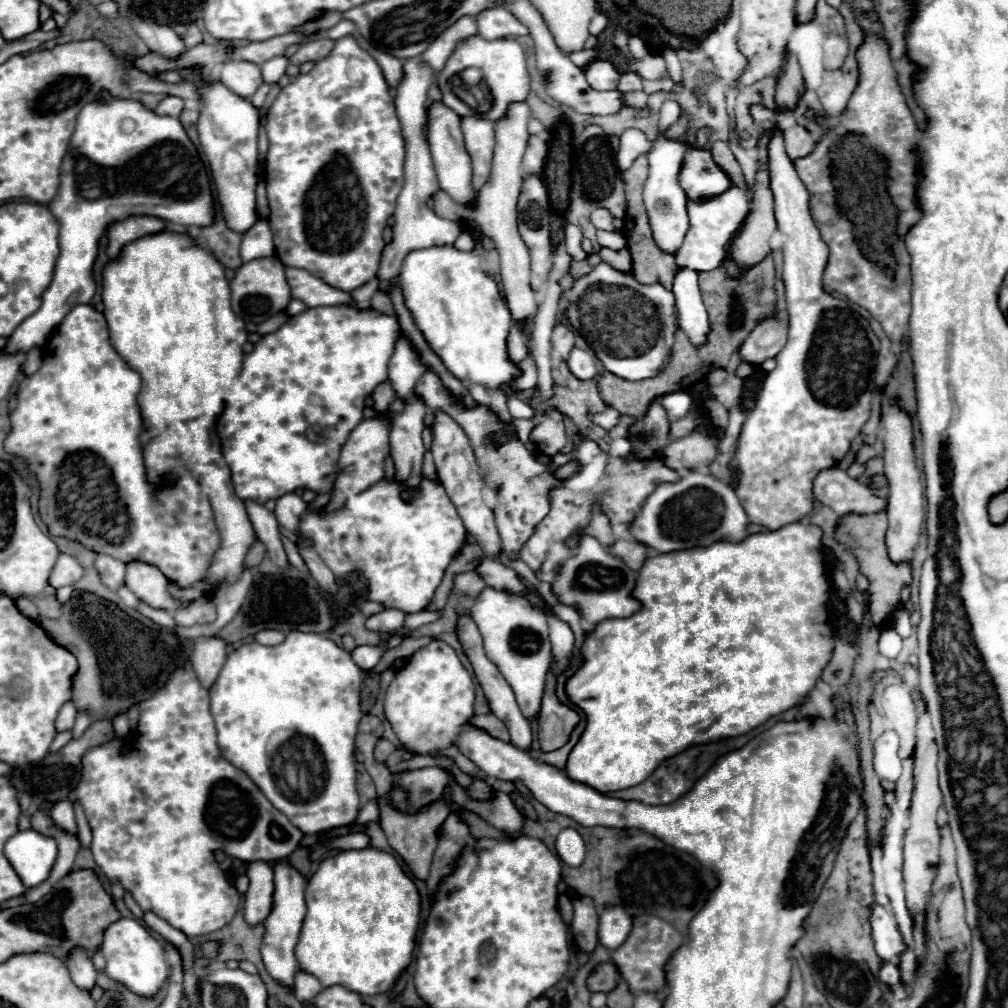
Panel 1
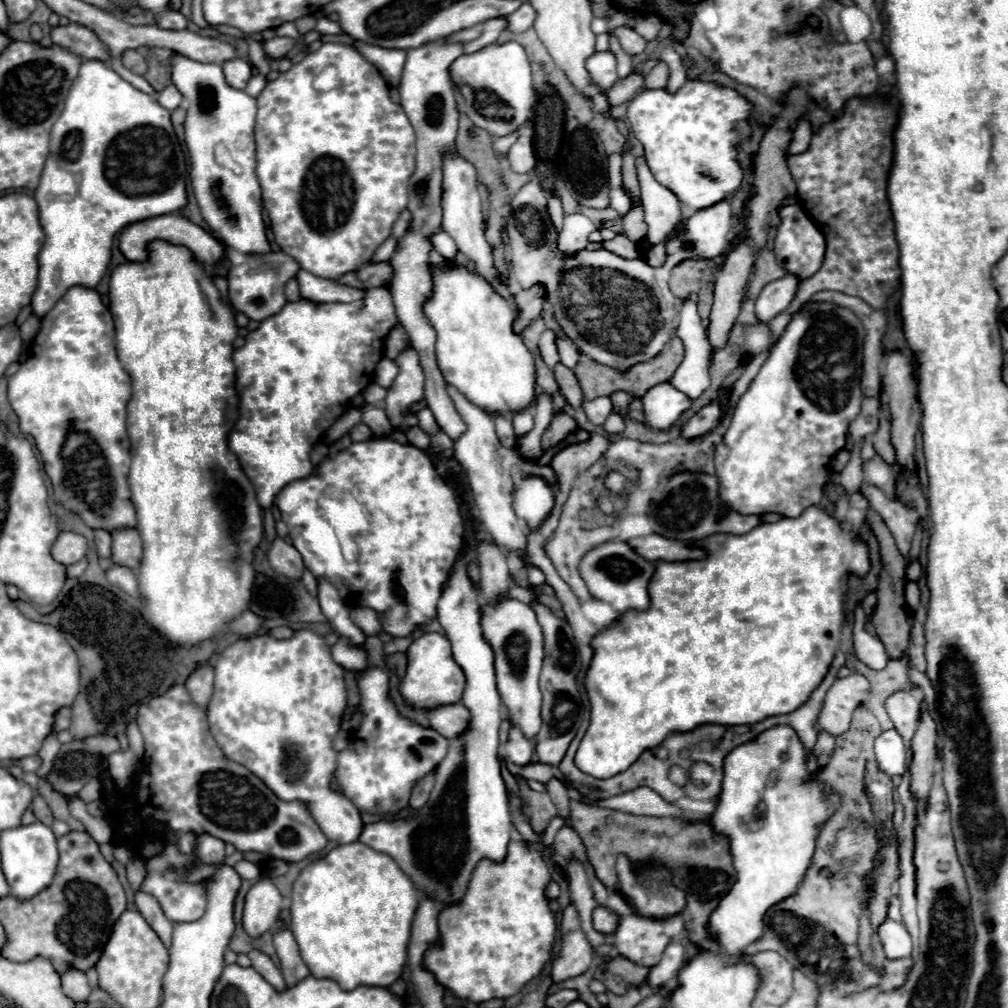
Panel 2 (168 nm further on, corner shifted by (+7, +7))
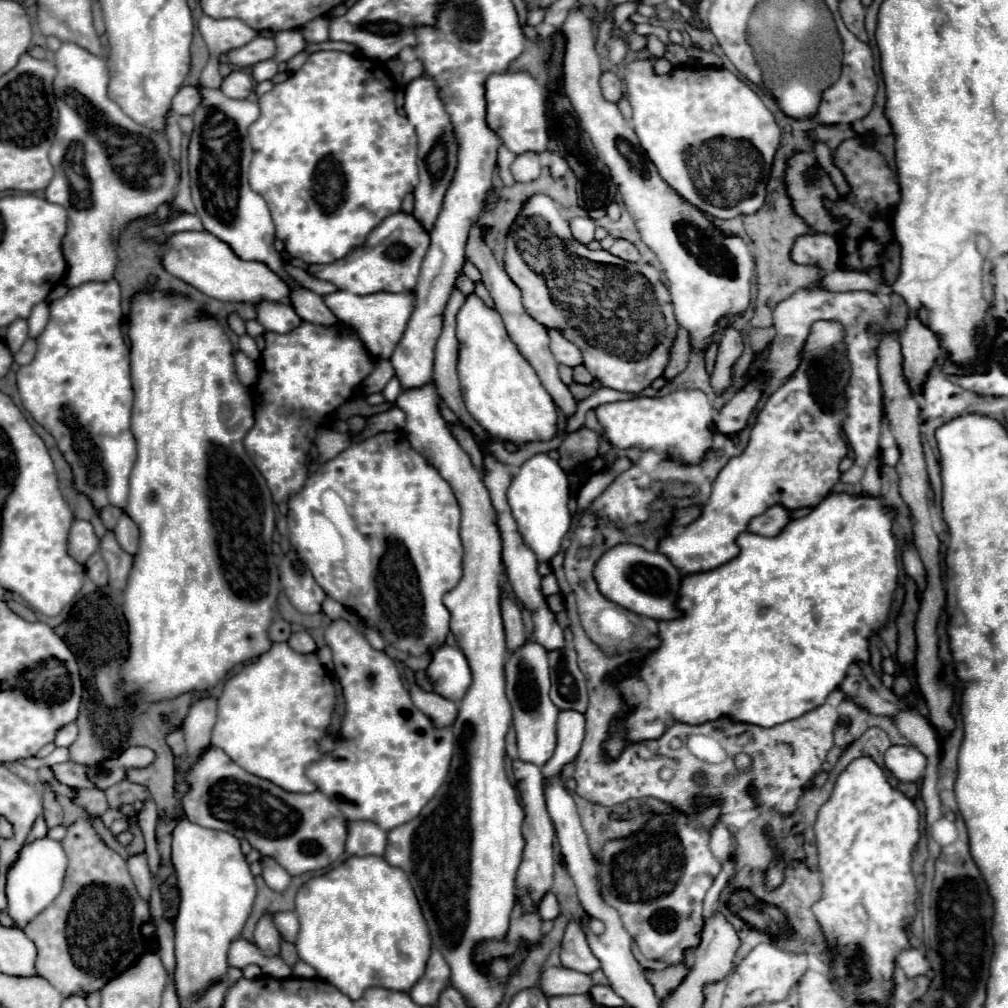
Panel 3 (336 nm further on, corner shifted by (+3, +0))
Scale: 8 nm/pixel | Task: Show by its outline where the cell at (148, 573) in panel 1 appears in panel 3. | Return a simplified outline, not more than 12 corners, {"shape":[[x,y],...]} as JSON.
{"shape":[[122,514],[114,534],[128,554],[136,554],[138,528]]}

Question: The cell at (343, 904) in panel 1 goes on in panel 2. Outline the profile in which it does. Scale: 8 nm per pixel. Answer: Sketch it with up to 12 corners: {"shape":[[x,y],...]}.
{"shape":[[338,845],[298,875],[290,929],[346,991],[400,977],[418,907],[390,855]]}

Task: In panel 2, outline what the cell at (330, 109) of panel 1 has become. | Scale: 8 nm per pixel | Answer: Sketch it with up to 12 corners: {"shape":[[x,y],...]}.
{"shape":[[324,43],[256,97],[276,245],[358,271],[406,209],[414,129]]}

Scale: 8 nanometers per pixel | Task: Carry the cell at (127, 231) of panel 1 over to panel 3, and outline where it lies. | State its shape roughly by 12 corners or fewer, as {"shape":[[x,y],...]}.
{"shape":[[210,232],[172,234],[162,264],[216,300],[292,304],[264,262]]}

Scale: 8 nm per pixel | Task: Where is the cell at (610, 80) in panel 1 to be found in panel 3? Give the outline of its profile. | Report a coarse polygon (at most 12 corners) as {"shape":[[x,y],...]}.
{"shape":[[614,72],[600,78],[602,94],[608,102],[618,102],[622,82]]}

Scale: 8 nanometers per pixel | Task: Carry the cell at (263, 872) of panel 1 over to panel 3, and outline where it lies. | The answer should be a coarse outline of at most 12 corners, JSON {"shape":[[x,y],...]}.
{"shape":[[266,914],[254,930],[264,956],[280,954],[280,932]]}

